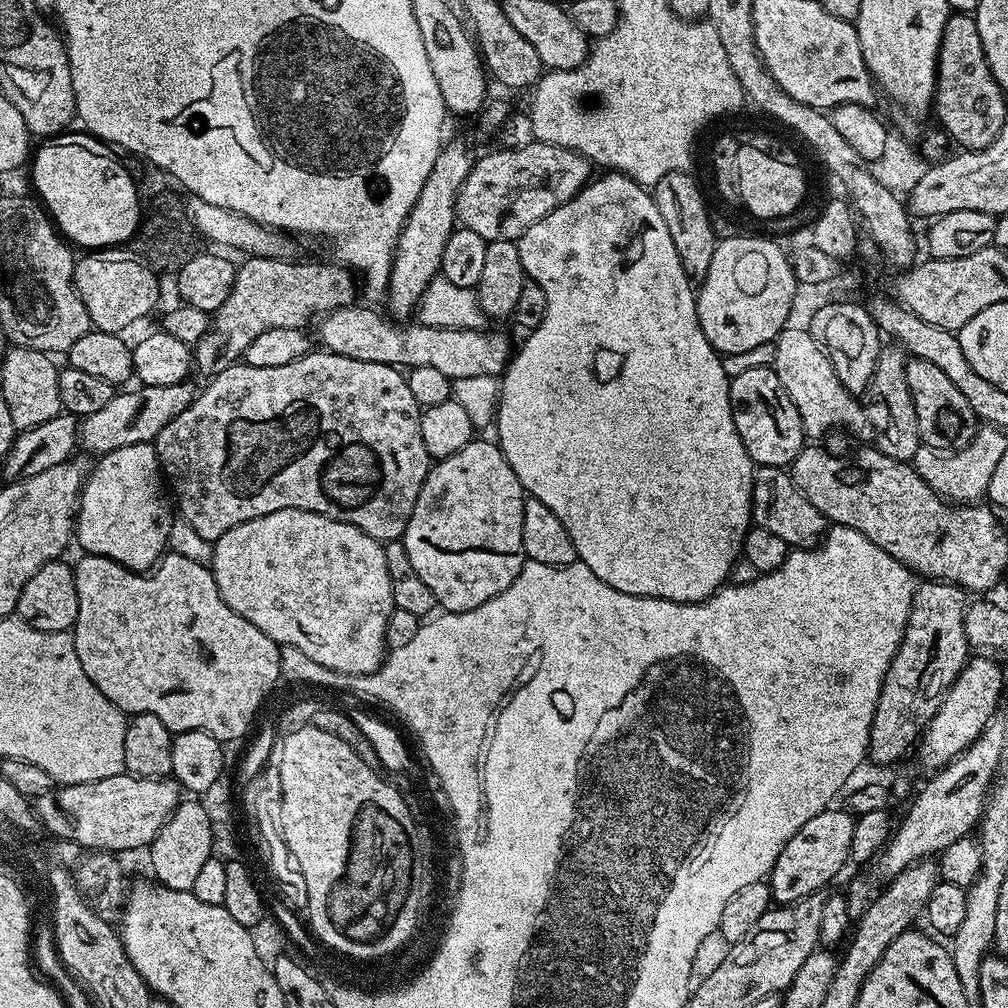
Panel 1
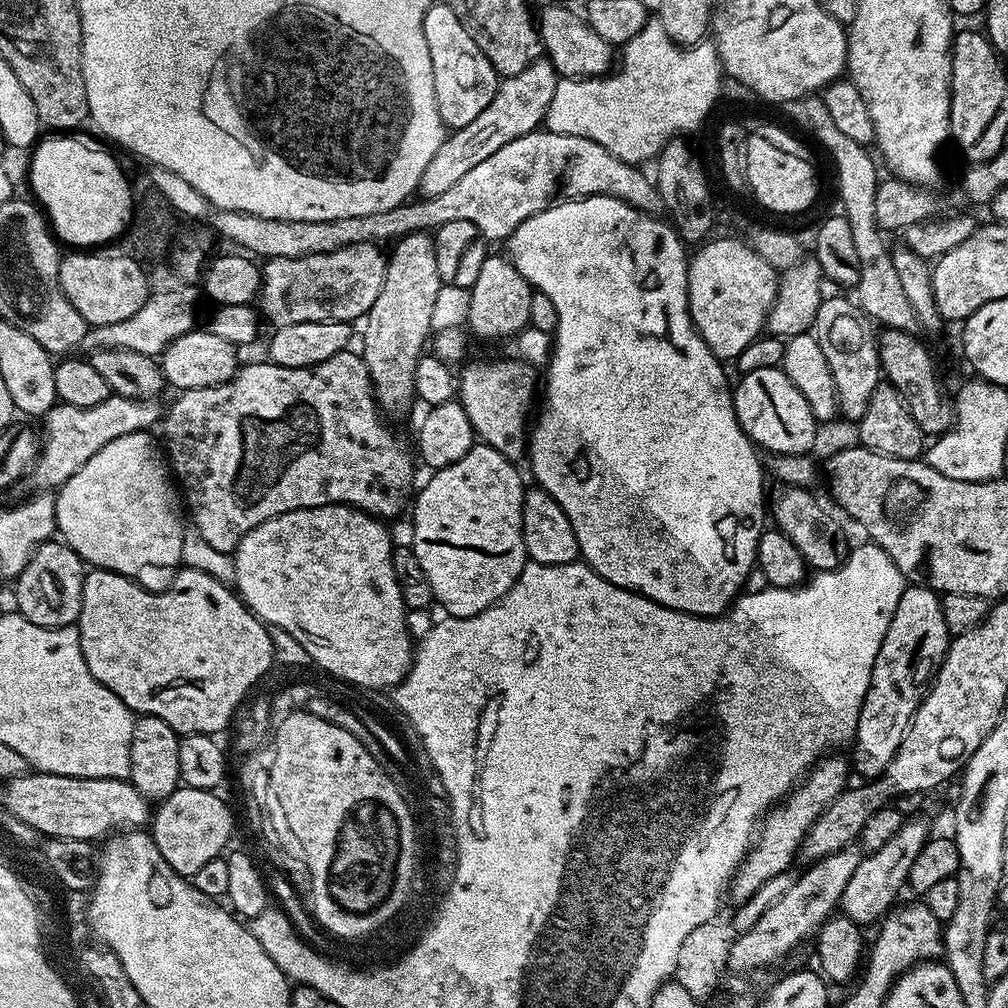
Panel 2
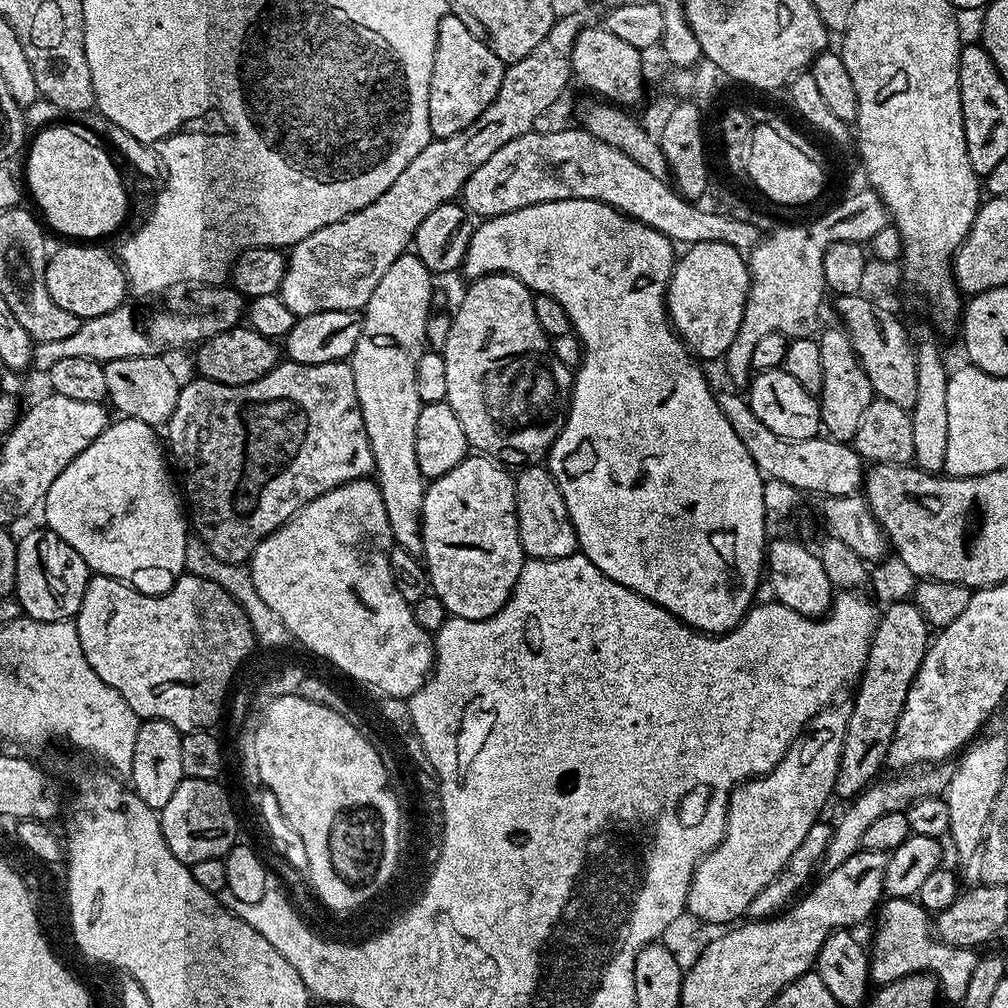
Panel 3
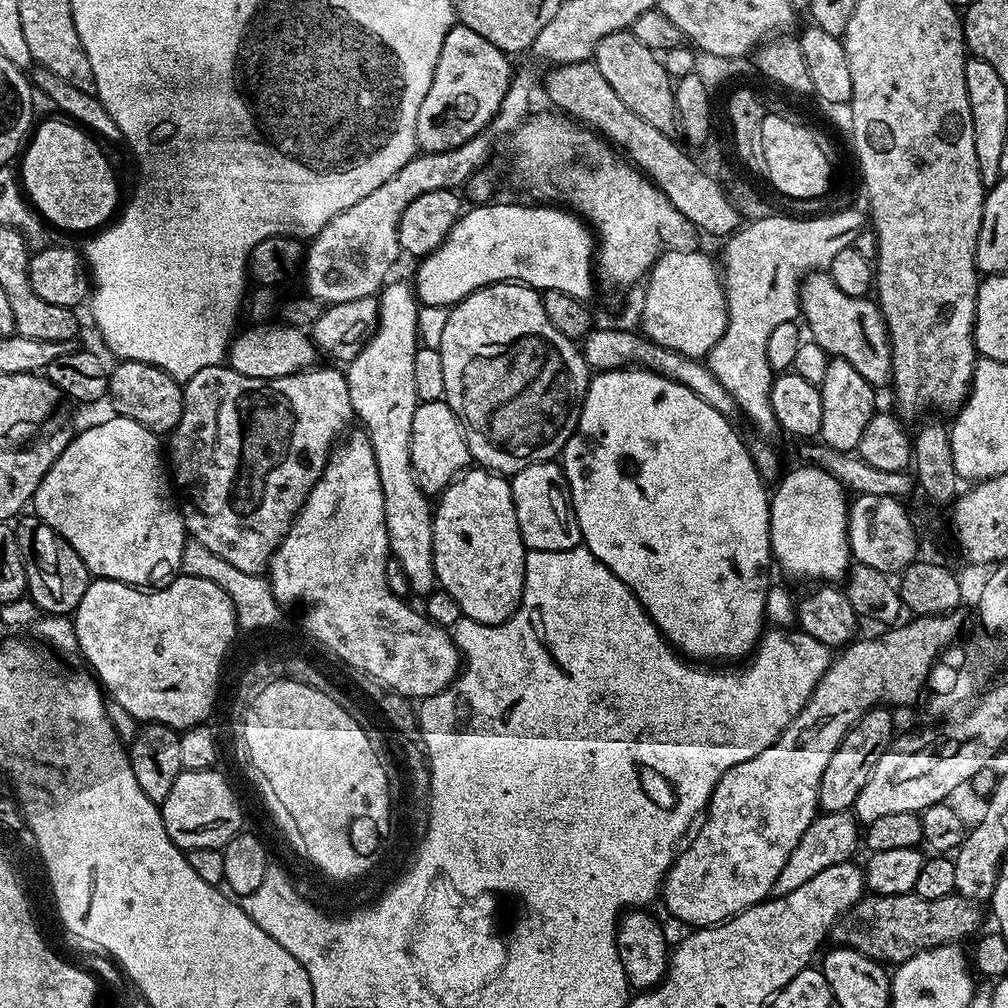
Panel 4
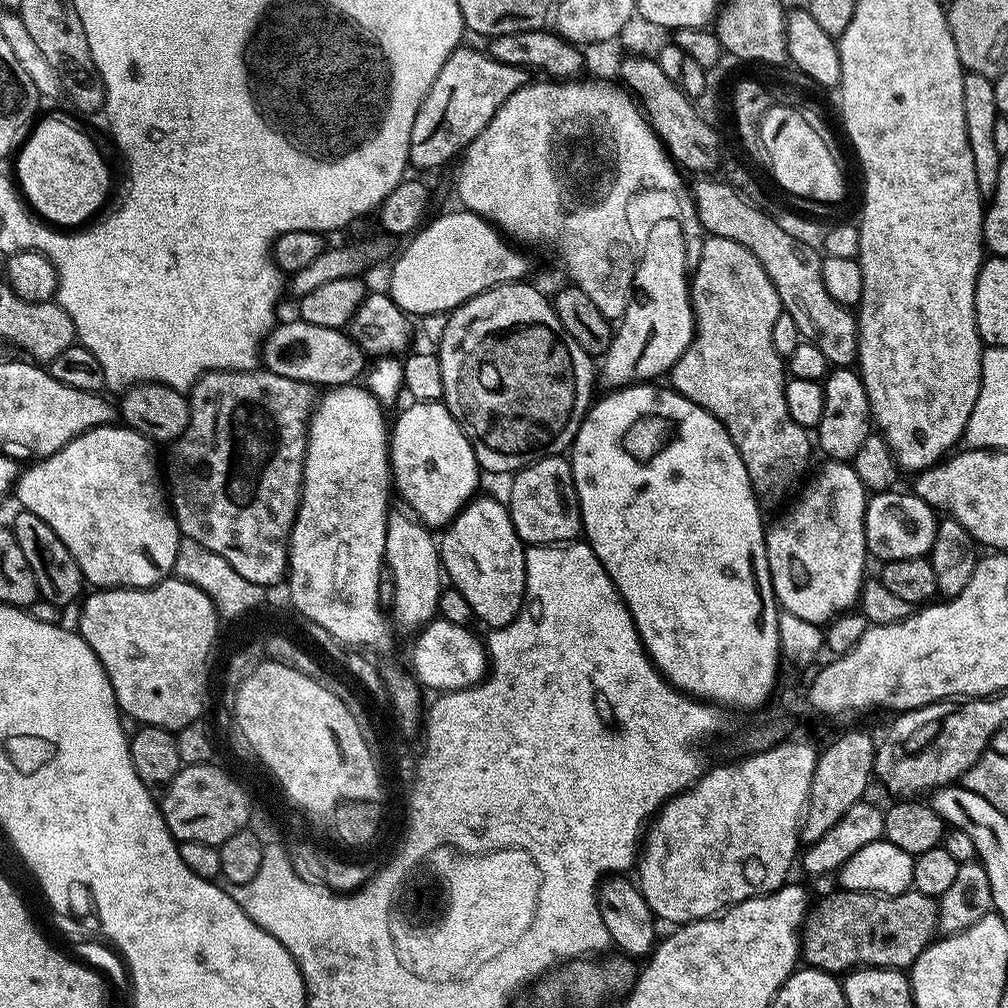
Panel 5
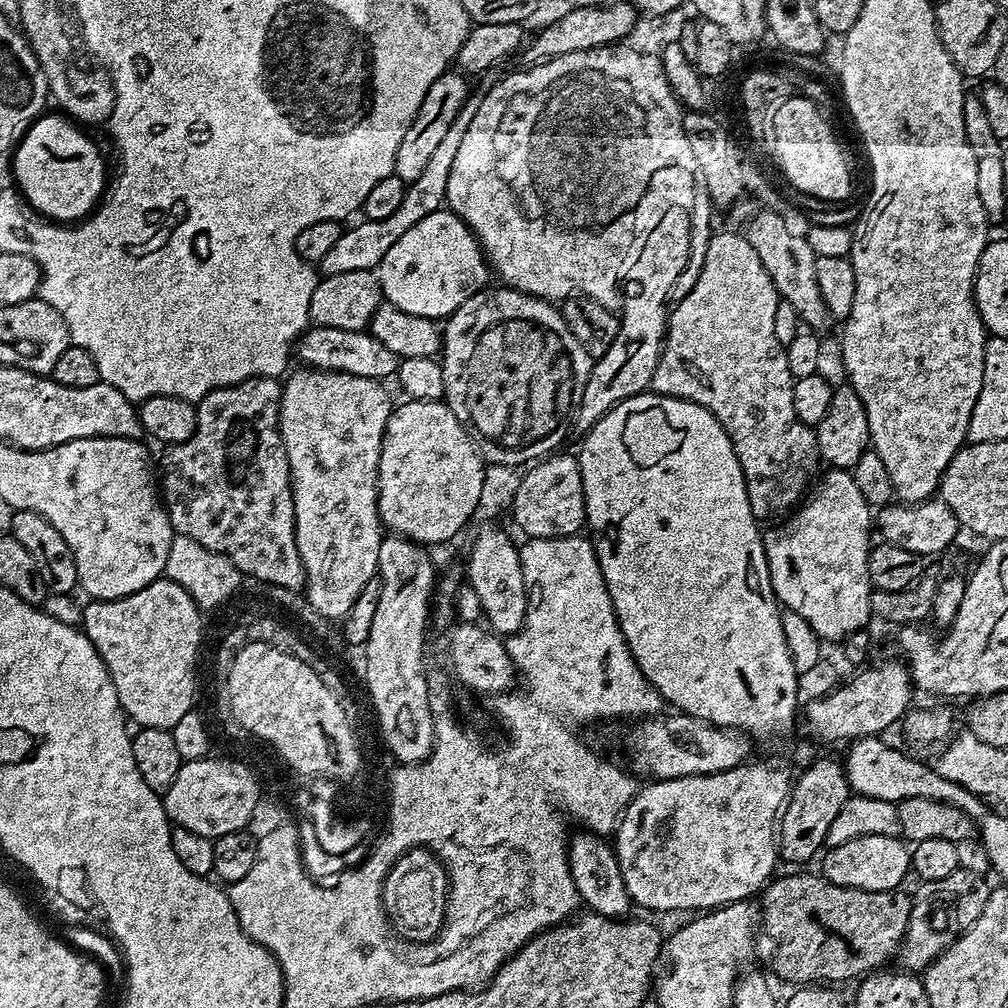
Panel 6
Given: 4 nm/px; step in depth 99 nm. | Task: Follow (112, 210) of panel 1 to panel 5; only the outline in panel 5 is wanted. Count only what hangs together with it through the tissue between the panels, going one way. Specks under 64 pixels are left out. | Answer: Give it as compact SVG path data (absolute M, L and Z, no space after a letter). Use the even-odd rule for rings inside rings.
M42 120L29 131L15 157L14 176L18 187L49 225L83 225L97 215L95 212L108 196L108 168L104 165L104 156L82 129L64 120Z

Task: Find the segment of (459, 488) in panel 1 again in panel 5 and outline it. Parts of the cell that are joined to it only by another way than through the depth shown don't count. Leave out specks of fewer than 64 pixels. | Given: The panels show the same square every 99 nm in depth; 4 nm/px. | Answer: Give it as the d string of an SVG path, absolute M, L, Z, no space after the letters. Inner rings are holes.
M477 495L443 529L438 543L443 575L447 579L449 576L451 587L466 598L473 617L488 624L489 629L505 628L524 607L526 599L526 545L514 530L507 503Z

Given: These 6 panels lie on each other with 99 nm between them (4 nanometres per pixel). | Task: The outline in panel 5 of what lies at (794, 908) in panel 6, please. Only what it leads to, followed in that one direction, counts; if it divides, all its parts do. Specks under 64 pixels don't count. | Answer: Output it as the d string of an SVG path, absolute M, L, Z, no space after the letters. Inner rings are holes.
M836 890L833 896L809 907L802 925L800 950L807 967L833 974L865 966L908 970L937 932L938 904L931 896L915 890L897 896Z

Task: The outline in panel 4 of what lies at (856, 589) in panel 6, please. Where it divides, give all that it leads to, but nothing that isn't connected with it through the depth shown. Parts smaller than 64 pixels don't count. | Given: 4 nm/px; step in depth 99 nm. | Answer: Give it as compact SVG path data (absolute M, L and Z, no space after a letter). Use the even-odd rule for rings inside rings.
M804 462L793 472L785 471L779 477L768 506L768 533L772 543L772 560L780 563L780 568L796 580L816 580L812 582L840 582L845 579L850 567L848 546L849 497L839 476L833 476L827 468L812 462Z

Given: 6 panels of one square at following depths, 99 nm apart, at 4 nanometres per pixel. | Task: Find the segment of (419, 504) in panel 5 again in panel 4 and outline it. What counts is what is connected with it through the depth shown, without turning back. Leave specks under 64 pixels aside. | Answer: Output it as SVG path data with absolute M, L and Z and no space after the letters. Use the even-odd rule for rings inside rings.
M444 400L417 403L414 410L414 426L410 426L410 462L418 486L426 494L443 492L457 476L461 475L469 467L470 455L467 438L464 436L464 427L460 425L460 420L454 414L454 410L450 410L450 406Z

